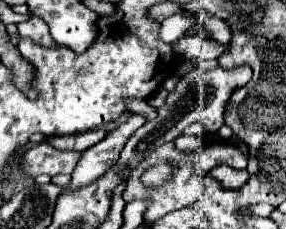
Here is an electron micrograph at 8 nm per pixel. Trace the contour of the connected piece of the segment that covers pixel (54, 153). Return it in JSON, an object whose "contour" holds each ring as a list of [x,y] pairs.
{"contour":[[[42,142],[24,154],[22,166],[26,176],[30,178],[38,174],[54,176],[54,174],[72,174],[78,160],[80,152],[60,152],[52,148],[48,142]]]}

